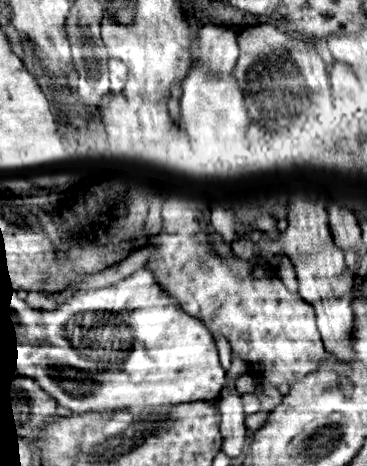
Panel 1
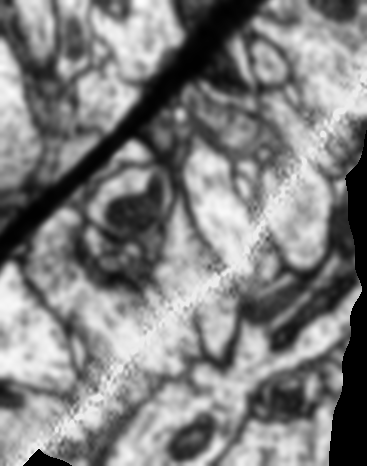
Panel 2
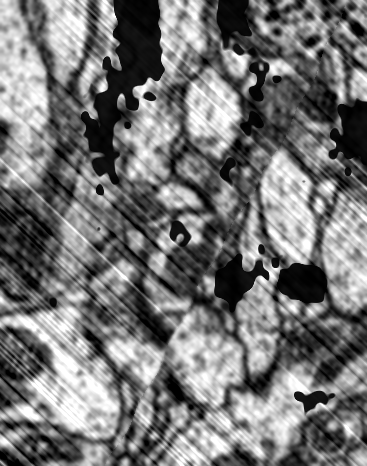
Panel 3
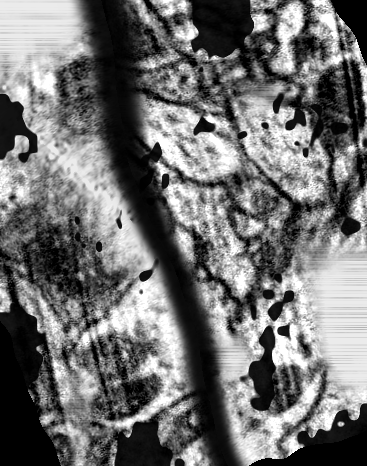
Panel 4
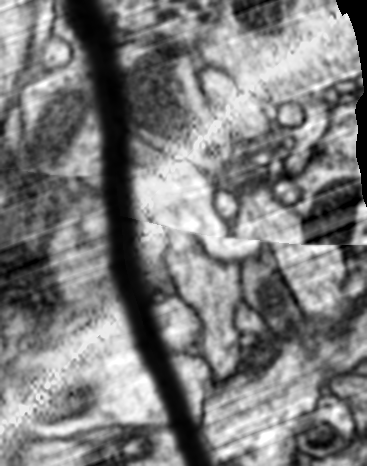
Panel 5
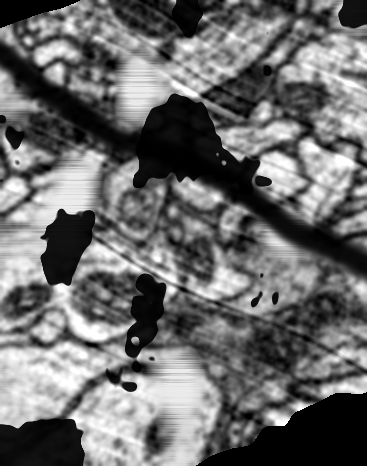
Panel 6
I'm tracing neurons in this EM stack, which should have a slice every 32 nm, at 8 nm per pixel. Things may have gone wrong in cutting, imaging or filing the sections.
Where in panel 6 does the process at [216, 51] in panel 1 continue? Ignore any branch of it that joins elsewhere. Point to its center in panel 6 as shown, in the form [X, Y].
[15, 188]

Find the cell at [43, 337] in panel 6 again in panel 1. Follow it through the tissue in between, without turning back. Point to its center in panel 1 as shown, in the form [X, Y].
[119, 74]

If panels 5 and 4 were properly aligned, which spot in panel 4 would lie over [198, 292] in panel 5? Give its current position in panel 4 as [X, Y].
[197, 216]

